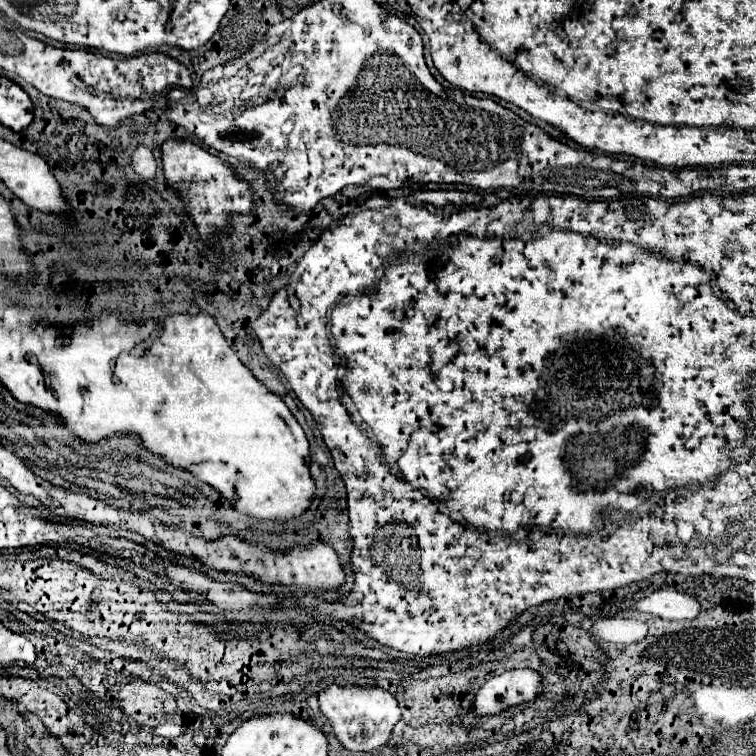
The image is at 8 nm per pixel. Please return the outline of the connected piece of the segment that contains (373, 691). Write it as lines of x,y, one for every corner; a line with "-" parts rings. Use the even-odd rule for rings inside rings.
331,684
319,692
319,706
321,712
331,720
333,732
337,734
339,742
351,750
375,750
383,746
395,726
395,722
401,718
401,708
395,700
395,696
381,688
381,686
337,686

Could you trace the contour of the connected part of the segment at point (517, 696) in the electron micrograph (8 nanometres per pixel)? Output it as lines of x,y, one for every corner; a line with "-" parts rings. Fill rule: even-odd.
511,670
491,678
475,696
475,714
489,716
507,706
533,702
541,690
541,676
533,670

